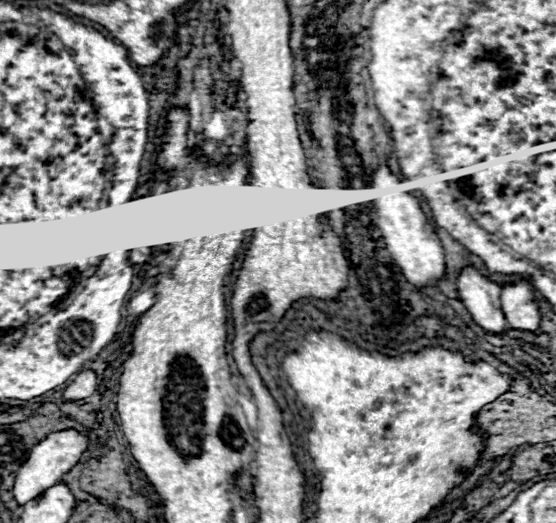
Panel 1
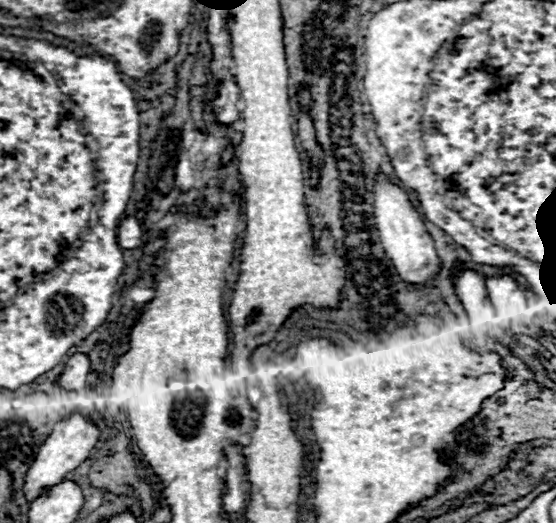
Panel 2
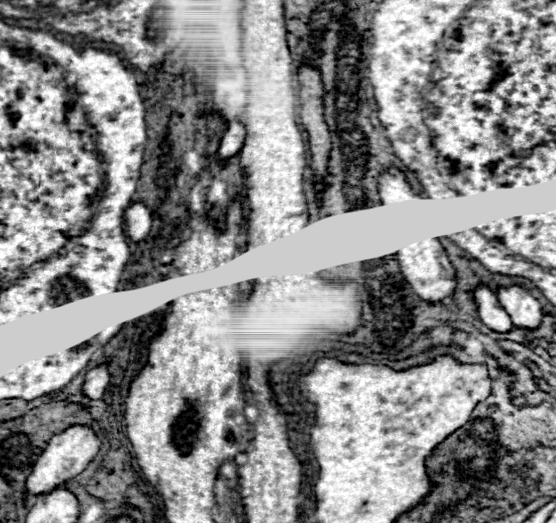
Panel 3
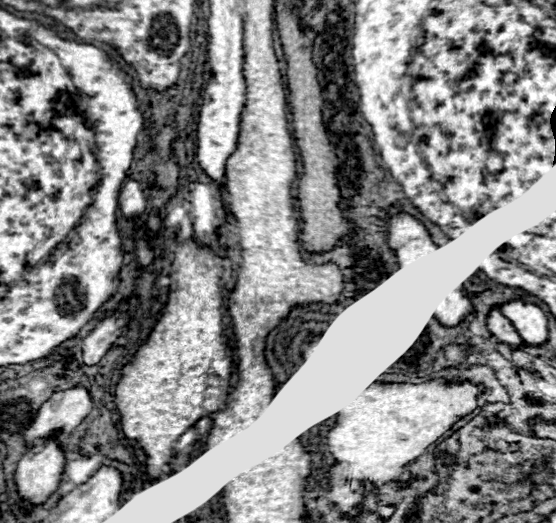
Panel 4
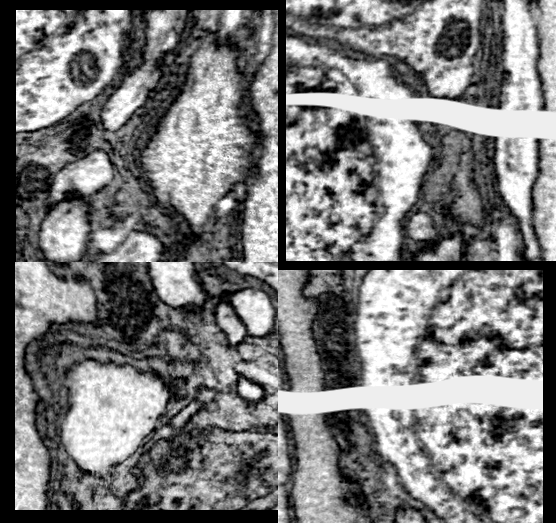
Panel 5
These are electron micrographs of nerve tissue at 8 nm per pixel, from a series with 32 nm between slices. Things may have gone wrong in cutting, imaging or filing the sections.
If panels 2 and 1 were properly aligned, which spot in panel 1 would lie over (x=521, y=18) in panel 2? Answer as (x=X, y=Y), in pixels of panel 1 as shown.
(x=529, y=8)

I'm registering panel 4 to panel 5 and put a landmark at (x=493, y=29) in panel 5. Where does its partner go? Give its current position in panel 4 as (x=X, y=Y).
(x=204, y=33)

